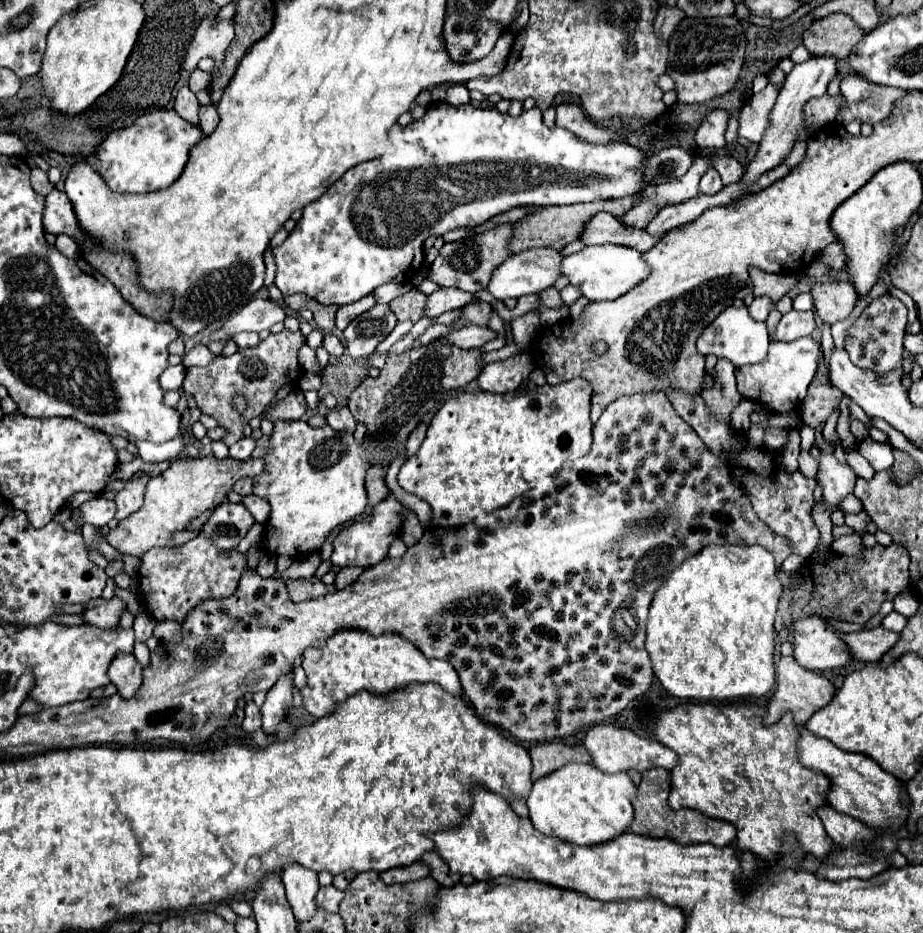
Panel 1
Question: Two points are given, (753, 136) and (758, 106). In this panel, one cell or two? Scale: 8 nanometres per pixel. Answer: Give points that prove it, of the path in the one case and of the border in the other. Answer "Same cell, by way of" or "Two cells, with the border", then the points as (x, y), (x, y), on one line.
Same cell, by way of (759, 121)

